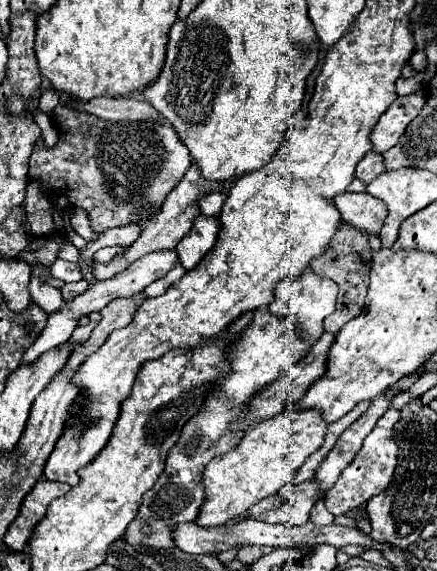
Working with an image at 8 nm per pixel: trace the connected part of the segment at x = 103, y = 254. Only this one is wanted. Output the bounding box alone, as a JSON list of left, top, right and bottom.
[95,245,125,263]

